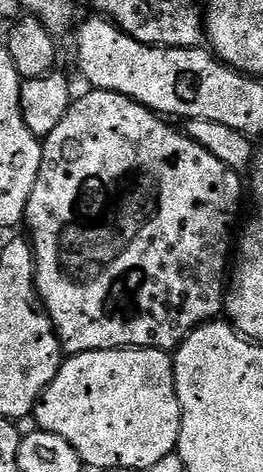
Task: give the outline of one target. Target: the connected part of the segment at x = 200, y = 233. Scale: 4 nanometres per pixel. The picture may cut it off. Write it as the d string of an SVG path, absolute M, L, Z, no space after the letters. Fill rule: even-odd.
M89 88L87 92L82 94L81 97L79 94L73 100L72 106L66 111L66 119L62 119L62 123L58 123L58 127L54 127L54 131L50 131L50 135L43 138L42 167L38 171L38 179L34 183L34 191L30 191L30 199L26 203L24 221L26 226L28 225L29 234L27 233L27 236L31 240L32 251L36 254L36 290L40 292L40 298L42 298L44 305L48 309L52 325L56 329L56 334L60 340L60 348L64 350L65 354L75 355L77 353L89 353L90 351L102 351L103 349L163 349L165 351L174 351L196 330L197 325L205 325L207 321L217 320L224 313L226 274L230 269L230 254L234 249L234 234L237 232L236 216L240 213L240 196L243 193L245 196L246 193L245 186L244 189L240 186L241 174L237 170L226 167L226 163L222 163L222 159L214 159L214 155L210 155L210 151L206 151L206 147L194 143L194 139L190 139L187 132L180 130L179 133L172 126L175 124L169 123L161 114L153 113L151 109L140 105L134 99L130 99L121 93L102 91L101 89Z

